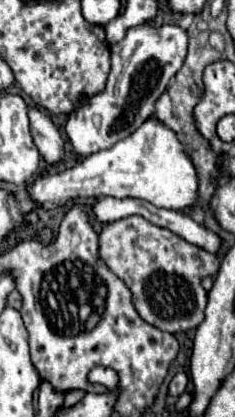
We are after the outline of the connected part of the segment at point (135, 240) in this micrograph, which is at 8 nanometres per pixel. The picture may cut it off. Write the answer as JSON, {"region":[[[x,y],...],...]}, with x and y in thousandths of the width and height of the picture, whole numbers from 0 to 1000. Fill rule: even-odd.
{"region":[[[549,518],[447,542],[421,561],[421,609],[549,686],[566,729],[626,777],[753,801],[838,787],[864,772],[881,700],[855,671],[932,647],[932,619],[915,609],[804,585],[728,552],[626,532],[609,518]],[[660,657],[677,657],[677,671],[643,671]]]}

